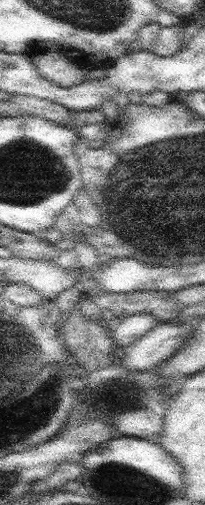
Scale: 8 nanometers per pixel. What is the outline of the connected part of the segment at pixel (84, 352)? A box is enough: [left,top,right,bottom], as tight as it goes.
[62,295,119,372]

